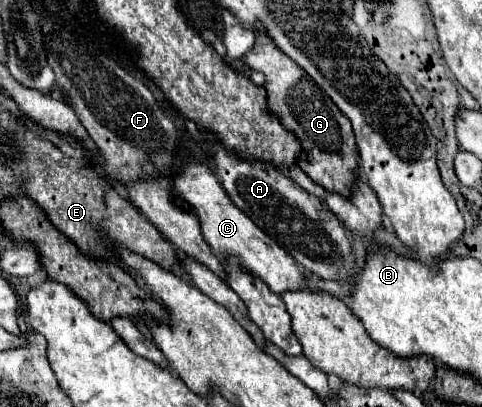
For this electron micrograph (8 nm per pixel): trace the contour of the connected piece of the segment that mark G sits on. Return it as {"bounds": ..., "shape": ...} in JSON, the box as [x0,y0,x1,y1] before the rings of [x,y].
{"bounds":[243,23,357,195],"shape":[[[255,23],[255,45],[243,55],[243,63],[265,75],[267,109],[283,123],[283,127],[297,135],[301,143],[301,155],[295,161],[313,183],[319,183],[327,191],[337,191],[339,195],[349,195],[349,187],[357,179],[357,145],[351,123],[341,115],[337,105],[321,91],[321,87],[287,55],[283,55],[261,23]]]}

